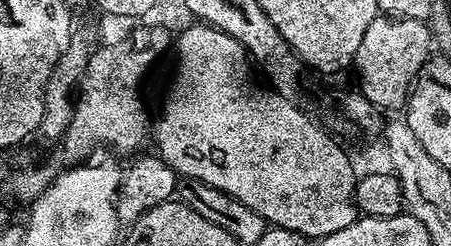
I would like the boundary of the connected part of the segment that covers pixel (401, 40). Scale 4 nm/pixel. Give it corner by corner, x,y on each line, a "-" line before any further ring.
389,16
374,18
372,24
368,24
368,32
364,32
364,40
360,40
360,48
352,63
353,69
358,69
361,97
367,98
379,111
401,111
420,68
430,57
430,28
423,19

